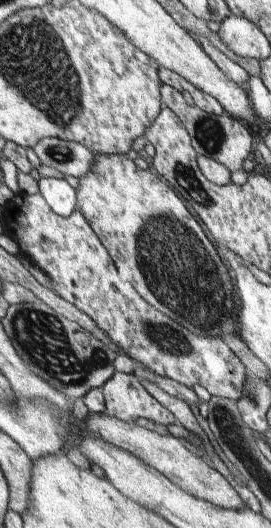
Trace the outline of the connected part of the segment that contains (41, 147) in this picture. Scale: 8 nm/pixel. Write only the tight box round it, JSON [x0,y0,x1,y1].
[33,137,97,178]

